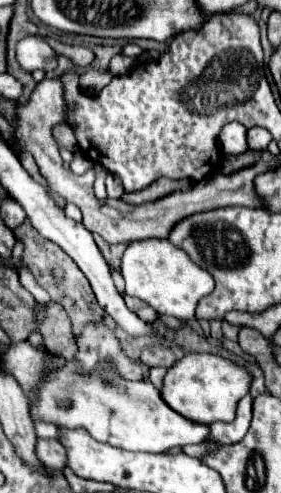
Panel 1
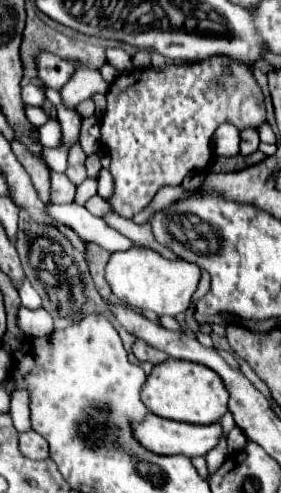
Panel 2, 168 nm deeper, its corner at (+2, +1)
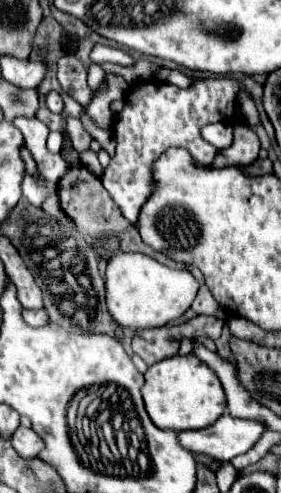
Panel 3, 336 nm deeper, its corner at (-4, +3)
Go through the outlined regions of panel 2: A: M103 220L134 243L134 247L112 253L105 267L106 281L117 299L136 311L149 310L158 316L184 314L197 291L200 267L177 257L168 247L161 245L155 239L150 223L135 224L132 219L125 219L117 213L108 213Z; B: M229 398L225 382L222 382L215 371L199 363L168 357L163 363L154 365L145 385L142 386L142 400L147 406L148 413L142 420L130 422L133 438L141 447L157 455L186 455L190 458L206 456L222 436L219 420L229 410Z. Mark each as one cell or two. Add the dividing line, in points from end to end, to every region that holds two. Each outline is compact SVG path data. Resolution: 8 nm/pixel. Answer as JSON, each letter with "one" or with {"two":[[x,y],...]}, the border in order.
{"A":{"two":[[134,245],[152,248],[166,258],[177,258]]},"B":{"two":[[148,411],[160,417],[171,418],[174,421],[190,422],[198,425],[218,422]]}}

